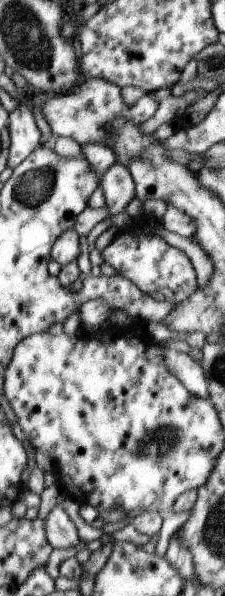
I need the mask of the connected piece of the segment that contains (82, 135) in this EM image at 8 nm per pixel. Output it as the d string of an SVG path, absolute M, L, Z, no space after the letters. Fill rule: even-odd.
M100 77L83 78L78 87L79 90L73 94L43 96L36 98L35 103L40 105L53 136L70 137L81 146L88 143L108 146L104 141L110 135L110 123L114 119L123 117L140 126L157 112L158 100L151 98L149 93L139 98L134 106L126 106L121 97L121 89Z

